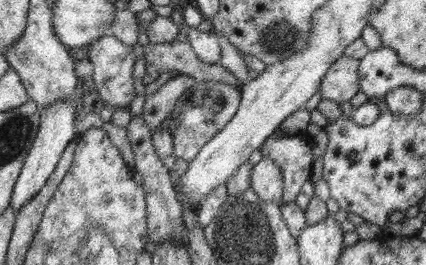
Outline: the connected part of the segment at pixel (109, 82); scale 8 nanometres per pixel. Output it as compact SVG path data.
M103 36L89 44L86 54L89 63L95 66L92 74L93 83L106 107L128 108L137 95L133 87L133 69L137 61L133 48L120 42L115 36Z

